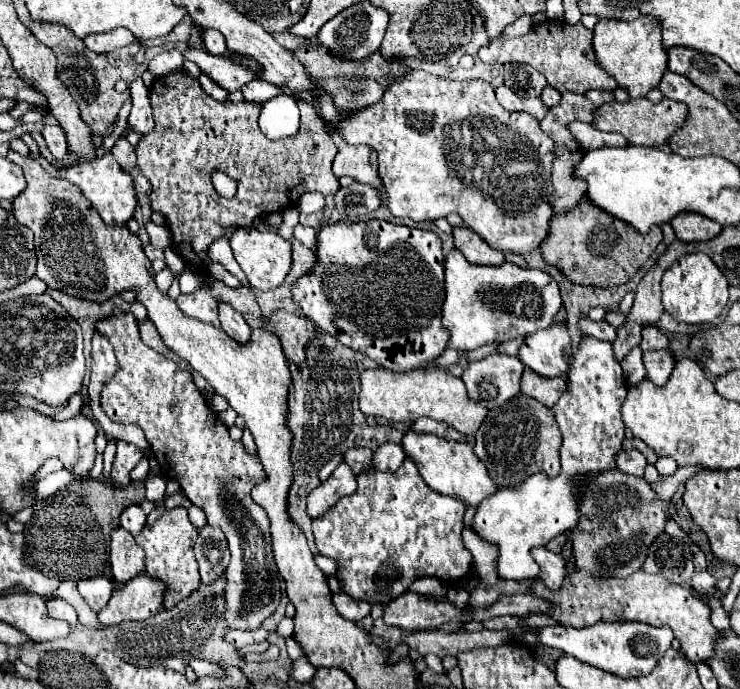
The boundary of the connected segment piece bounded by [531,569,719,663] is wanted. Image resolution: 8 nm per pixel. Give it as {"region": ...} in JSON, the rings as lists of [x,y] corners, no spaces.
{"region":[[[577,569],[567,575],[559,591],[547,591],[543,583],[535,583],[531,593],[553,603],[553,611],[549,613],[551,619],[575,629],[589,627],[599,621],[641,621],[655,627],[669,625],[675,639],[681,643],[683,653],[693,663],[701,663],[711,657],[715,639],[719,637],[719,631],[711,625],[711,609],[707,603],[695,599],[689,589],[673,585],[659,575],[647,575],[645,571],[637,571],[627,579],[595,579],[587,575],[587,571]]]}

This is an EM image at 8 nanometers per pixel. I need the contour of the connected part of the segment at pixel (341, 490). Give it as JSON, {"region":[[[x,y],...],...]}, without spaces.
{"region":[[[341,461],[339,467],[329,475],[329,479],[321,483],[315,491],[311,491],[307,499],[307,511],[311,519],[325,515],[341,497],[351,495],[355,489],[357,489],[357,481],[353,471],[345,461]]]}

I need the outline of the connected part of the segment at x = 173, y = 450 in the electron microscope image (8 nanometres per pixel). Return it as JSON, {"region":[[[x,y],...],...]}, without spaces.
{"region":[[[131,312],[121,315],[109,315],[105,319],[99,319],[93,323],[95,331],[109,339],[113,345],[115,357],[117,357],[117,373],[103,385],[101,391],[101,407],[107,417],[111,417],[115,423],[135,423],[145,431],[145,437],[161,465],[161,471],[165,477],[175,479],[187,499],[201,507],[207,515],[207,521],[211,527],[219,527],[231,549],[231,561],[225,569],[225,611],[223,619],[227,629],[259,629],[261,623],[271,617],[279,605],[281,599],[281,587],[279,587],[279,573],[273,561],[273,549],[271,549],[271,535],[269,535],[269,519],[263,507],[259,507],[251,499],[253,485],[261,483],[265,479],[263,465],[259,463],[257,455],[249,455],[241,441],[233,441],[229,437],[229,429],[221,423],[221,419],[211,411],[201,391],[195,387],[193,377],[189,371],[181,369],[175,361],[165,359],[161,353],[153,351],[151,347],[143,345],[139,339],[139,325]]]}

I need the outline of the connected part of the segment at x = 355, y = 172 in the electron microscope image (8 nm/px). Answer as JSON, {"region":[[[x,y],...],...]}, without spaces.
{"region":[[[327,127],[327,131],[339,147],[339,153],[333,161],[333,173],[337,177],[349,175],[359,183],[367,183],[367,185],[375,187],[379,191],[381,203],[383,203],[385,197],[383,197],[383,185],[381,185],[381,179],[379,179],[379,173],[377,173],[375,149],[371,149],[371,147],[353,147],[353,145],[345,143],[343,139],[339,139],[335,129]]]}

